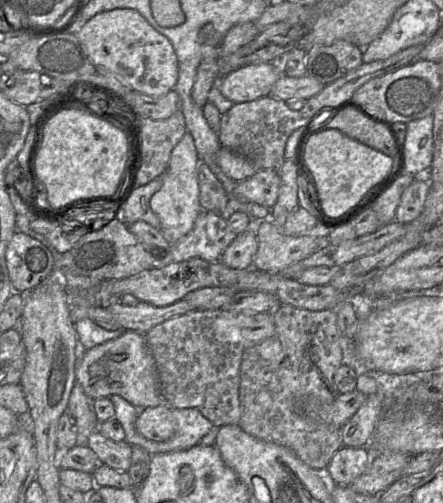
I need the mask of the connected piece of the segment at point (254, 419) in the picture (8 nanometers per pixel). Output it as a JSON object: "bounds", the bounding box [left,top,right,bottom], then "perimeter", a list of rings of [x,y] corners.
{"bounds":[239,304,342,470],"perimeter":[[[280,304],[271,313],[275,332],[263,342],[244,351],[240,365],[239,426],[249,435],[290,449],[301,461],[315,470],[324,470],[333,455],[342,447],[341,427],[295,411],[297,397],[315,396],[323,404],[332,404],[339,394],[334,385],[334,374],[342,364],[342,348],[335,310],[311,311],[289,304]]]}

